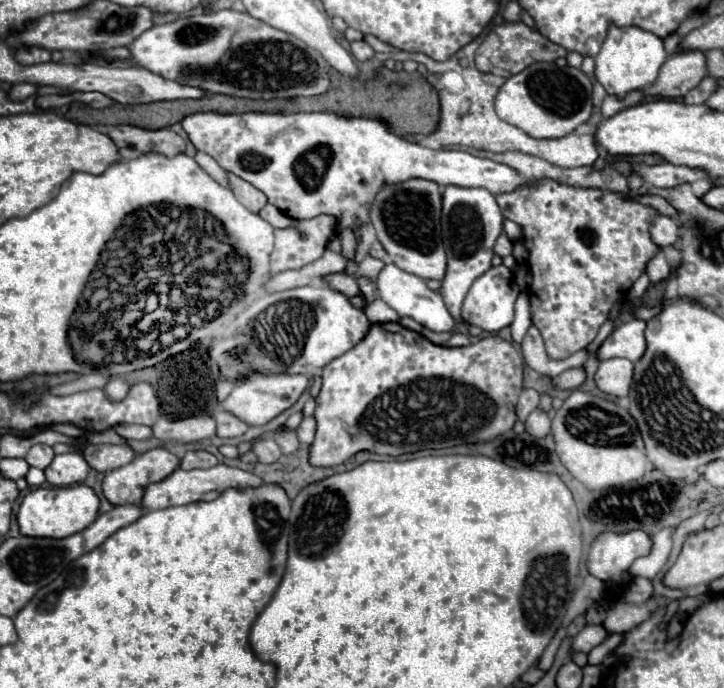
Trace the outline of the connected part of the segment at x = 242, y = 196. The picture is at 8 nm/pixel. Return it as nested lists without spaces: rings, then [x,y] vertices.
[[[226,173],[226,175],[228,175],[228,183],[230,183],[232,193],[236,193],[236,199],[246,209],[252,209],[252,213],[258,213],[268,203],[268,199],[264,197],[264,193],[260,193],[254,185],[248,185],[248,181],[236,177],[234,173]]]

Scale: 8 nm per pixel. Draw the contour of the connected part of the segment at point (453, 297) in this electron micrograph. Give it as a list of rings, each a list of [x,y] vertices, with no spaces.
[[[446,187],[444,189],[444,209],[442,209],[442,243],[446,251],[446,275],[440,285],[440,295],[452,317],[462,321],[460,309],[470,285],[492,267],[494,243],[502,233],[502,211],[494,195],[486,189],[466,189],[466,187]]]

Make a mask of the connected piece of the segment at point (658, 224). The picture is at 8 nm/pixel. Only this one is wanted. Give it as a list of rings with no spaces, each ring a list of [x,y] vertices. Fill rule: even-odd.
[[[658,215],[650,227],[650,237],[656,245],[660,247],[666,247],[666,245],[672,245],[676,239],[678,239],[678,225],[672,217],[664,217],[664,215]]]

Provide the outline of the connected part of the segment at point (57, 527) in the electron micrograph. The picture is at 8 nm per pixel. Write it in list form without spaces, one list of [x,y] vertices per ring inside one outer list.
[[[78,483],[70,487],[40,487],[30,491],[18,511],[18,525],[20,533],[28,537],[52,537],[52,539],[62,539],[68,535],[74,535],[82,529],[86,529],[96,517],[100,509],[100,499],[94,493],[92,487]]]

